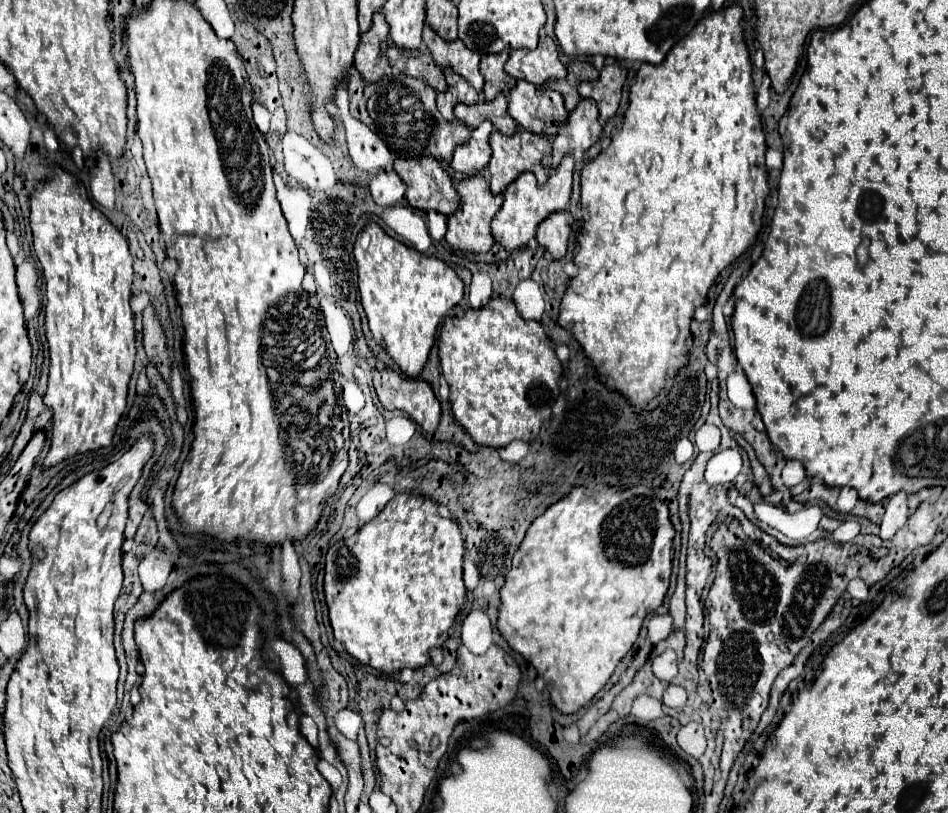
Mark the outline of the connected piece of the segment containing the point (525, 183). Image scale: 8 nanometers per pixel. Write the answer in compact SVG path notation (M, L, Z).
M573 154L565 156L561 160L561 164L551 172L549 180L543 186L537 184L537 180L531 172L523 172L521 176L517 176L505 188L505 192L503 192L505 202L503 202L501 210L497 212L497 216L491 222L495 240L501 242L507 250L515 250L515 248L525 246L531 238L535 238L535 230L547 214L567 208L569 196L571 196L571 174L573 174Z

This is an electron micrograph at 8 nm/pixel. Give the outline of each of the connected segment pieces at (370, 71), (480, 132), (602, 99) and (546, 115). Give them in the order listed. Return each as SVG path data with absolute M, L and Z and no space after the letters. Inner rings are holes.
M379 10L373 16L373 26L365 34L361 34L353 60L355 68L369 82L377 82L385 74L385 66L389 64L387 56L381 54L381 42L387 40L387 36L389 36L389 26L385 22L383 12Z
M489 120L479 124L479 128L471 132L471 138L467 140L467 144L461 144L459 148L455 148L453 162L451 162L453 170L465 172L465 174L481 172L491 158L491 148L487 142L491 132L493 132L493 126Z
M611 62L605 64L597 80L579 84L579 94L583 98L593 98L597 102L601 122L609 120L617 112L625 78L627 78L627 70L619 62Z
M519 80L509 92L509 116L525 130L553 138L557 128L567 118L563 96L551 88L537 88L531 82Z

